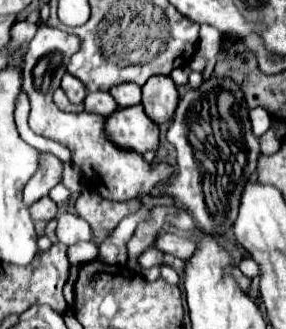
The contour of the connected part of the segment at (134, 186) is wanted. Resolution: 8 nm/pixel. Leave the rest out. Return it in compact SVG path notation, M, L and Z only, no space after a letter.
M39 25L35 37L31 39L27 53L23 57L23 89L31 101L31 115L29 127L41 135L67 145L73 153L73 163L85 175L85 187L103 195L111 201L129 201L139 193L153 191L159 183L167 181L173 173L173 167L167 163L159 163L151 167L143 161L143 157L135 151L125 151L115 147L103 133L103 115L93 113L67 113L55 107L53 91L59 87L61 77L67 71L67 63L71 55L79 49L79 39L75 35L63 33L49 25Z

